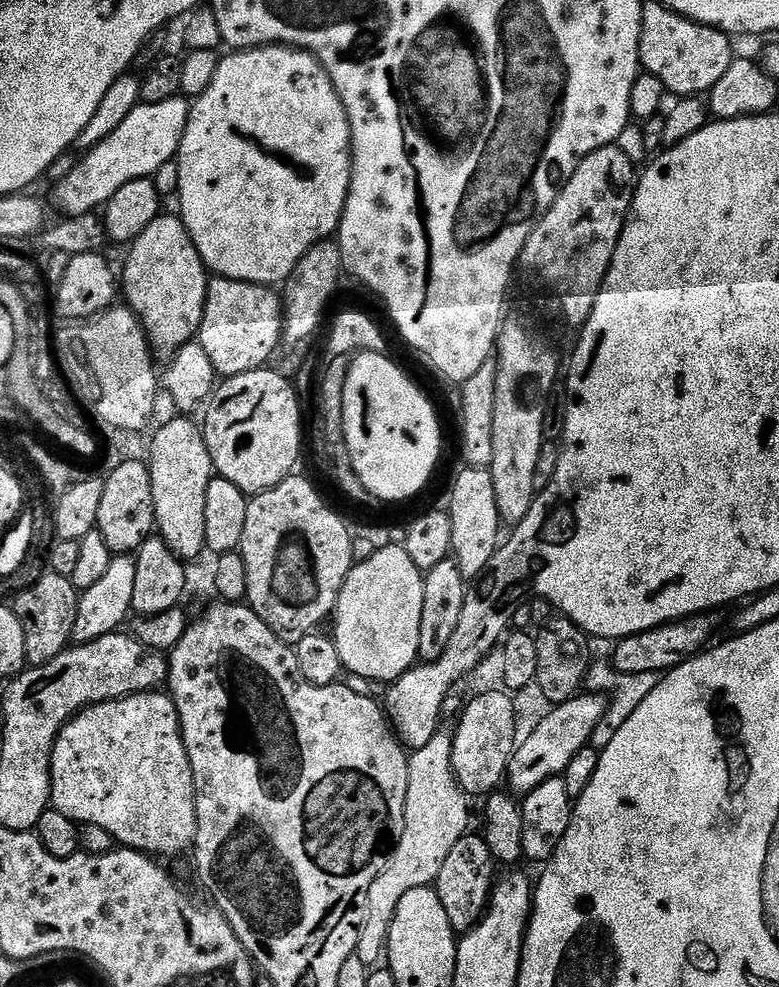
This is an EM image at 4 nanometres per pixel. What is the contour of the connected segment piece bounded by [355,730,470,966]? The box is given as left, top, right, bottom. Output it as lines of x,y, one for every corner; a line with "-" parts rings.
436,731
434,738
430,738
426,746
415,749
408,757
406,818
402,838
392,851
388,865
370,886
366,902
366,922
362,922
356,947
355,956
362,958
362,962
369,966
379,965
385,959
388,931
394,922
394,910
398,910
398,902
402,902
402,898
410,894
410,890
435,885
438,870
442,870
442,862
446,862
450,850
454,850
454,845
470,832
470,797
460,788
452,769
453,733
444,731

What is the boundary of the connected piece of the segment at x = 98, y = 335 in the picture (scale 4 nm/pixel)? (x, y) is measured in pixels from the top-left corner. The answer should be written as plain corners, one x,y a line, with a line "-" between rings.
113,306
106,312
93,316
91,320
77,323
69,332
60,336
56,344
56,356
60,359
60,368
68,379
70,387
76,391
76,396
97,416
105,420
105,425
121,428
127,432
143,433
152,411
156,408
156,368
152,365
154,353
145,337
144,325
136,313
127,306

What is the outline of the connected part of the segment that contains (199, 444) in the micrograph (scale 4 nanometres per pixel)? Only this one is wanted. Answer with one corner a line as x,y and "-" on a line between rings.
192,418
168,420
150,440
146,463
154,486
154,514
160,539
185,562
206,552
206,486
214,479
210,450
199,423

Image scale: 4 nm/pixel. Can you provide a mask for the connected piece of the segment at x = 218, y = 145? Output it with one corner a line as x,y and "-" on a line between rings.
269,46
245,48
228,55
232,56
225,55
221,59
218,70
214,73
214,82
210,82
206,94
195,97
188,114
186,134
182,134
180,151
174,161
178,166
178,215
183,220
198,254
204,260
205,268
215,275
251,284
280,286
290,278
298,262
302,262
304,255
319,240
337,235
352,182
352,130
342,98
336,92
336,87
332,85
326,70
312,53
287,46

